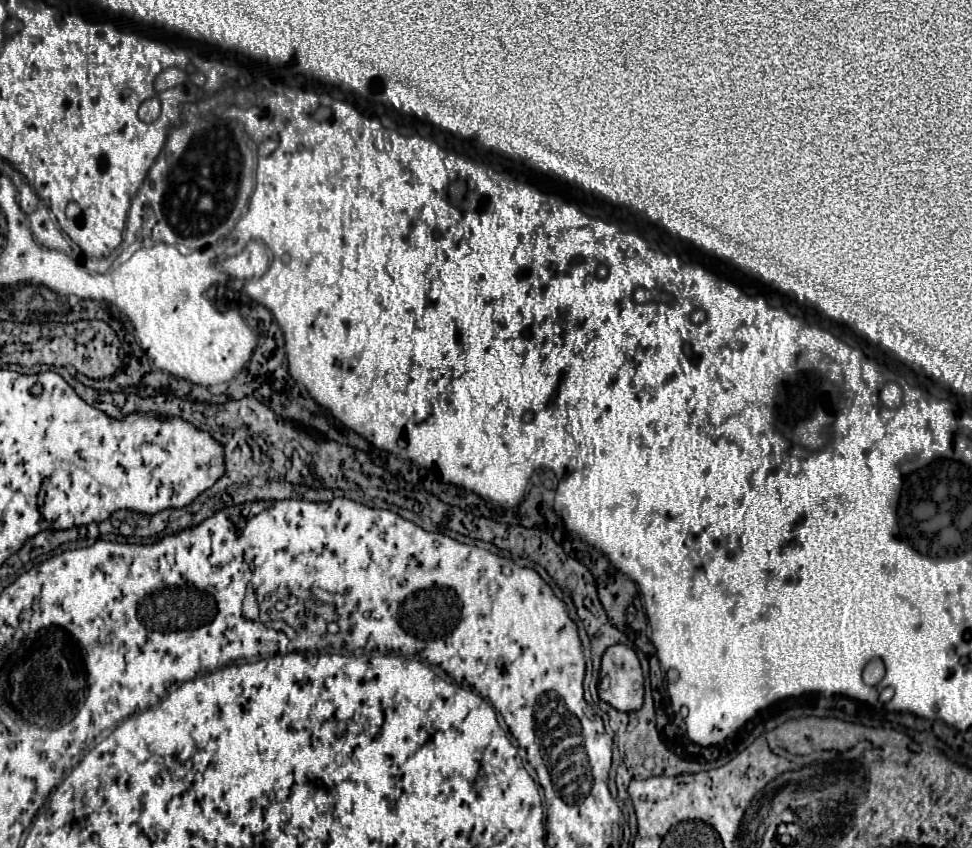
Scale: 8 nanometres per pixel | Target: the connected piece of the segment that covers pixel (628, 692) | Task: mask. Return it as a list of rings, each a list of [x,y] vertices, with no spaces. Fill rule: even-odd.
[[[613,645],[601,661],[599,699],[617,711],[637,711],[643,705],[643,673],[633,649]]]

